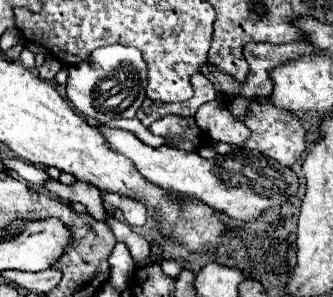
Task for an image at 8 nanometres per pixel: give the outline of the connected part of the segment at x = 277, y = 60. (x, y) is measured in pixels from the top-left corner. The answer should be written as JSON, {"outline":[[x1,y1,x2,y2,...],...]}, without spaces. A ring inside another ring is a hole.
{"outline":[[291,42,291,44,247,44,247,48,243,48,243,54,249,62,249,76,247,76,247,84,235,84,235,80,231,80,231,76,223,76,217,72,217,68,211,68,211,64,203,64,201,72,213,82,215,90,219,94,245,94,247,98,269,98,273,92,273,80,271,80,271,70,287,64,291,60,297,60,301,56,315,56,315,46,307,44,307,42]]}

